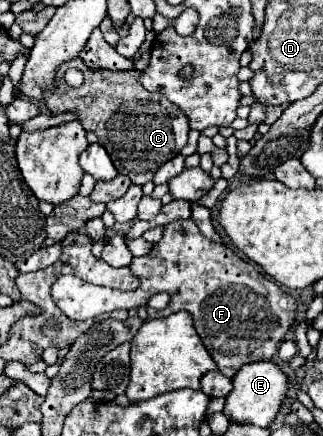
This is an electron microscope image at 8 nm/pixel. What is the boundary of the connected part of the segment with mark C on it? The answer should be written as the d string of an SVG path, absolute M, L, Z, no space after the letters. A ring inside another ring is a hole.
M80 58L66 62L56 72L56 90L46 98L48 110L58 116L72 112L86 130L92 130L98 136L98 142L108 150L118 174L126 174L132 184L146 184L152 180L156 170L180 154L188 142L188 118L176 104L172 104L160 92L148 92L140 84L142 72L138 70L86 70ZM68 68L78 68L84 72L84 84L72 88L62 78L62 72Z

